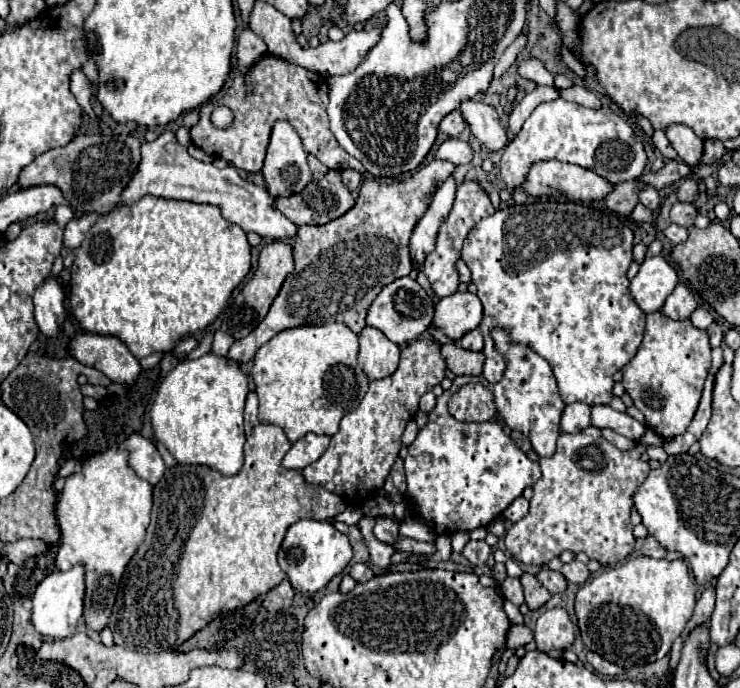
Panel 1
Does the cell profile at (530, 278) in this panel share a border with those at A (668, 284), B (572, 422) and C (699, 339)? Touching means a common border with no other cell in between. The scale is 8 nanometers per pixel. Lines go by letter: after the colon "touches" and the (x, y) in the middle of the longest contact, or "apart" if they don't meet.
A: touches (635, 299)
B: touches (580, 401)
C: touches (639, 345)

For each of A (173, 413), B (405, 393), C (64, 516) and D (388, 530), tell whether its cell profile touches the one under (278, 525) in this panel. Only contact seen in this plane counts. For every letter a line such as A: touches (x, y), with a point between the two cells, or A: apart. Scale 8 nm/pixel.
A: touches (215, 468)
B: touches (324, 488)
C: touches (132, 556)
D: apart

